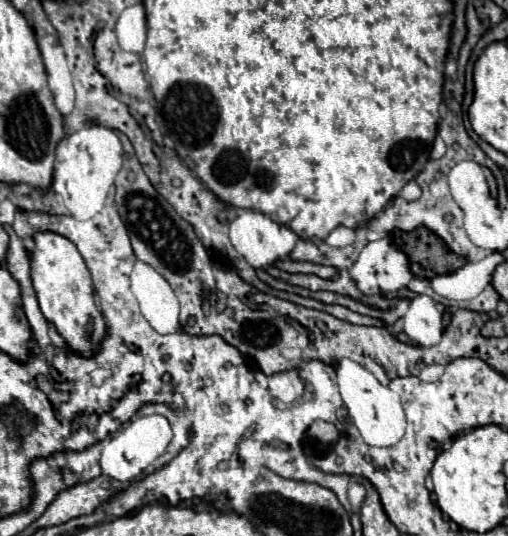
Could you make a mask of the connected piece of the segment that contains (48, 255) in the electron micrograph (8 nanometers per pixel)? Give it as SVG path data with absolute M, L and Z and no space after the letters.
M39 232L33 236L35 250L31 256L31 278L39 298L39 306L47 322L51 322L57 332L65 338L69 348L85 358L93 356L105 338L105 320L99 312L93 298L93 282L91 274L85 266L75 244L53 232Z

